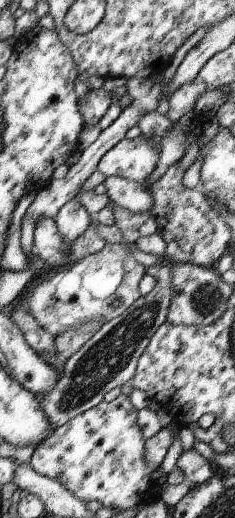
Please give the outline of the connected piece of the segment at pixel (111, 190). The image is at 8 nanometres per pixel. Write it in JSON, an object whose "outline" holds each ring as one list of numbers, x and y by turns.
{"outline":[[108,177,104,181,106,195,114,207,128,209,132,213,148,213,154,205,148,189,142,189,138,183,124,177]]}

